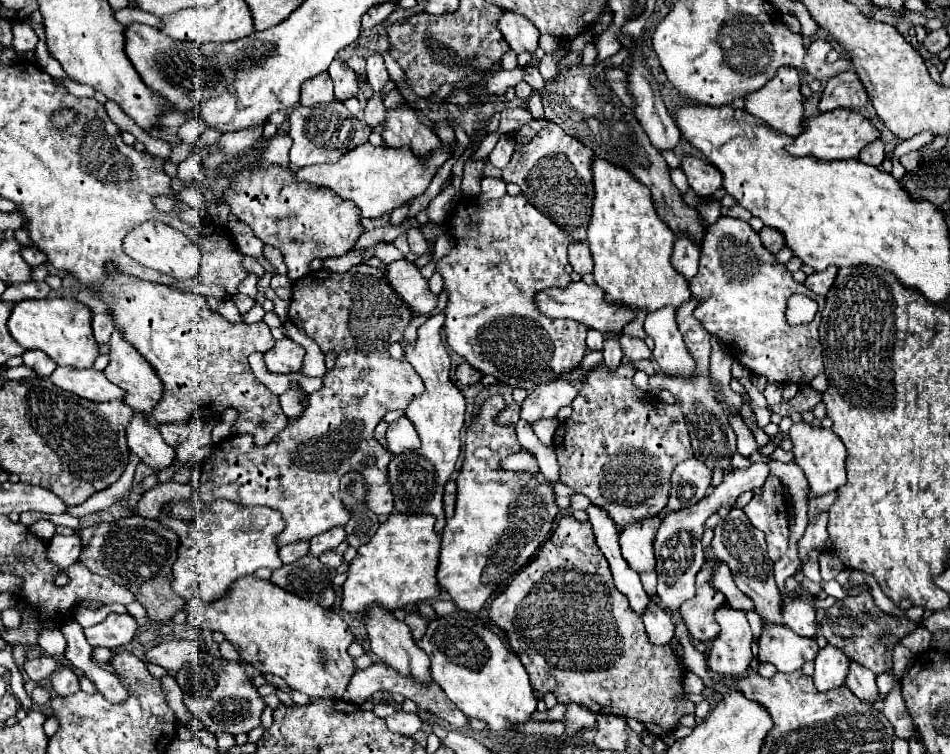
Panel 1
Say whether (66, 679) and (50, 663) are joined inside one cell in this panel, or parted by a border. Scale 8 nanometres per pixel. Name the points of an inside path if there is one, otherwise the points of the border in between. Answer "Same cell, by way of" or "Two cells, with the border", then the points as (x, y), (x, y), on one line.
Two cells, with the border (47, 682), (49, 677), (55, 671), (58, 671), (58, 668), (65, 667), (71, 668), (71, 670), (75, 672), (79, 679)

